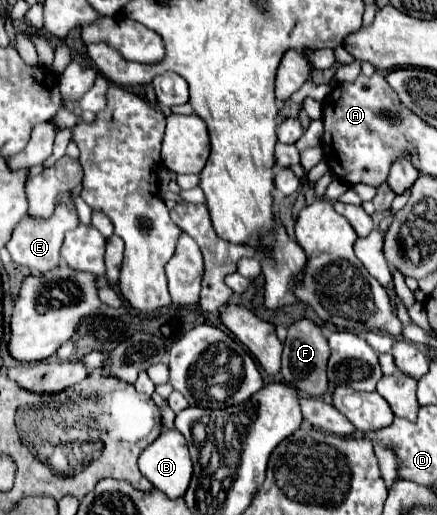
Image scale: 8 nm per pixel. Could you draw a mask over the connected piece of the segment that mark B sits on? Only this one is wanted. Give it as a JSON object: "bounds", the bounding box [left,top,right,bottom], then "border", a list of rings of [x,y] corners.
{"bounds":[140,429,192,497],"border":[[[166,429],[140,453],[142,475],[168,497],[182,497],[190,485],[192,459],[186,439],[178,429]]]}

